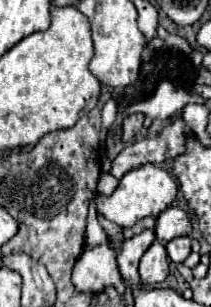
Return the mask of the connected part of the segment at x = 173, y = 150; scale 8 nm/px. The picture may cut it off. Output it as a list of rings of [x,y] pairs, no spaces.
[[[177,116],[157,136],[141,138],[125,146],[125,150],[113,160],[111,174],[121,180],[123,174],[143,164],[161,164],[165,160],[173,160],[185,154],[185,144],[193,136],[193,130],[185,124],[181,116]]]

